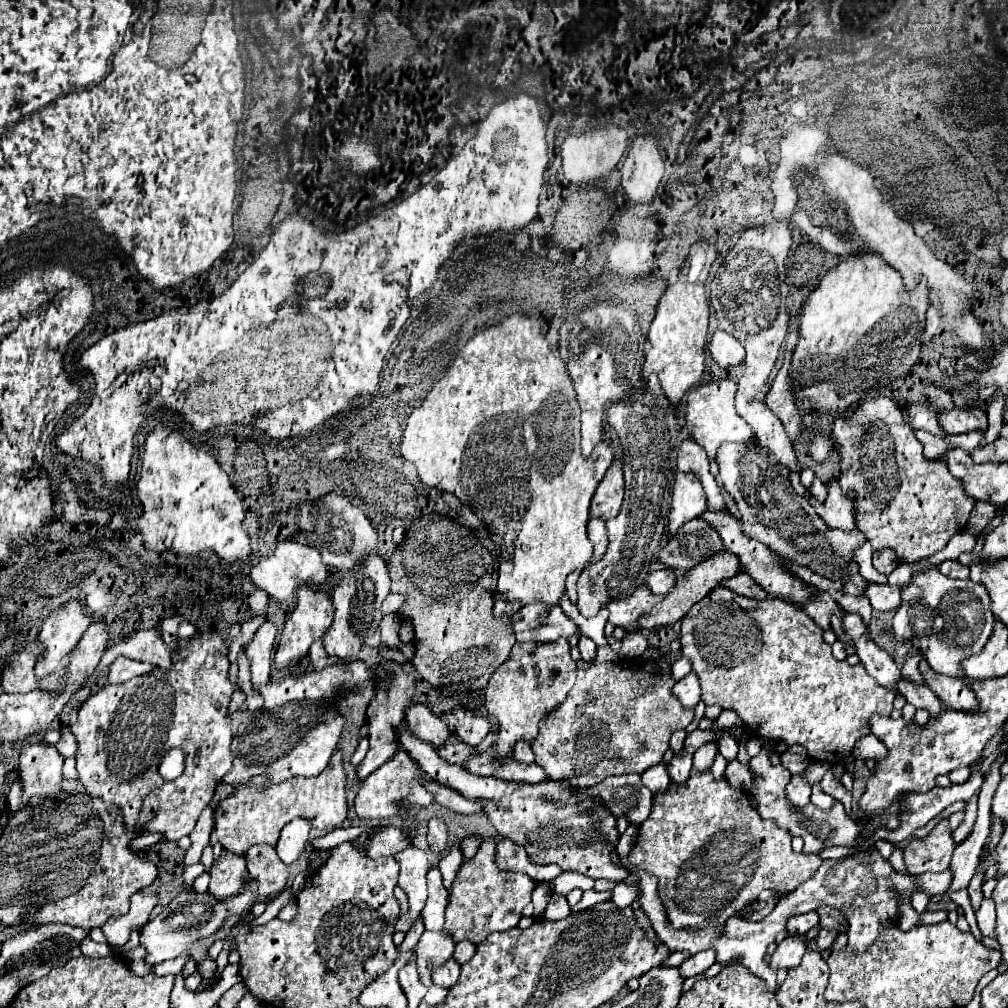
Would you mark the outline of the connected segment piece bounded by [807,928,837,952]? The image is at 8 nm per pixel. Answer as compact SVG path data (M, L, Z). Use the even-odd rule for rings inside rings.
M821 928L821 932L817 934L817 938L809 942L809 948L807 948L807 950L823 952L823 950L827 950L827 948L833 944L835 936L837 936L837 932L835 932L835 930L825 930L825 928Z

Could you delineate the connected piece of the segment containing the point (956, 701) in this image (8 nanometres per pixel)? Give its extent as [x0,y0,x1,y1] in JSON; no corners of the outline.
[919,660,977,712]

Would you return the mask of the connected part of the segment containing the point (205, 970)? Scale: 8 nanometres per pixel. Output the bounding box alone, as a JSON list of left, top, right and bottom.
[197,956,215,990]

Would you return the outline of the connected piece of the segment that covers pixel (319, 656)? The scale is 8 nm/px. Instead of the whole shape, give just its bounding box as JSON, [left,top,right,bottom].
[309,640,337,670]

